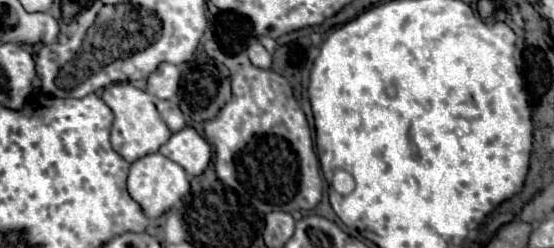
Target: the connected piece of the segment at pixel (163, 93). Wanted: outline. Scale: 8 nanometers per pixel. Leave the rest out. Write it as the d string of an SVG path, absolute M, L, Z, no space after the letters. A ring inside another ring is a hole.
M161 63L147 79L147 93L157 99L171 99L179 89L179 69L171 63Z

